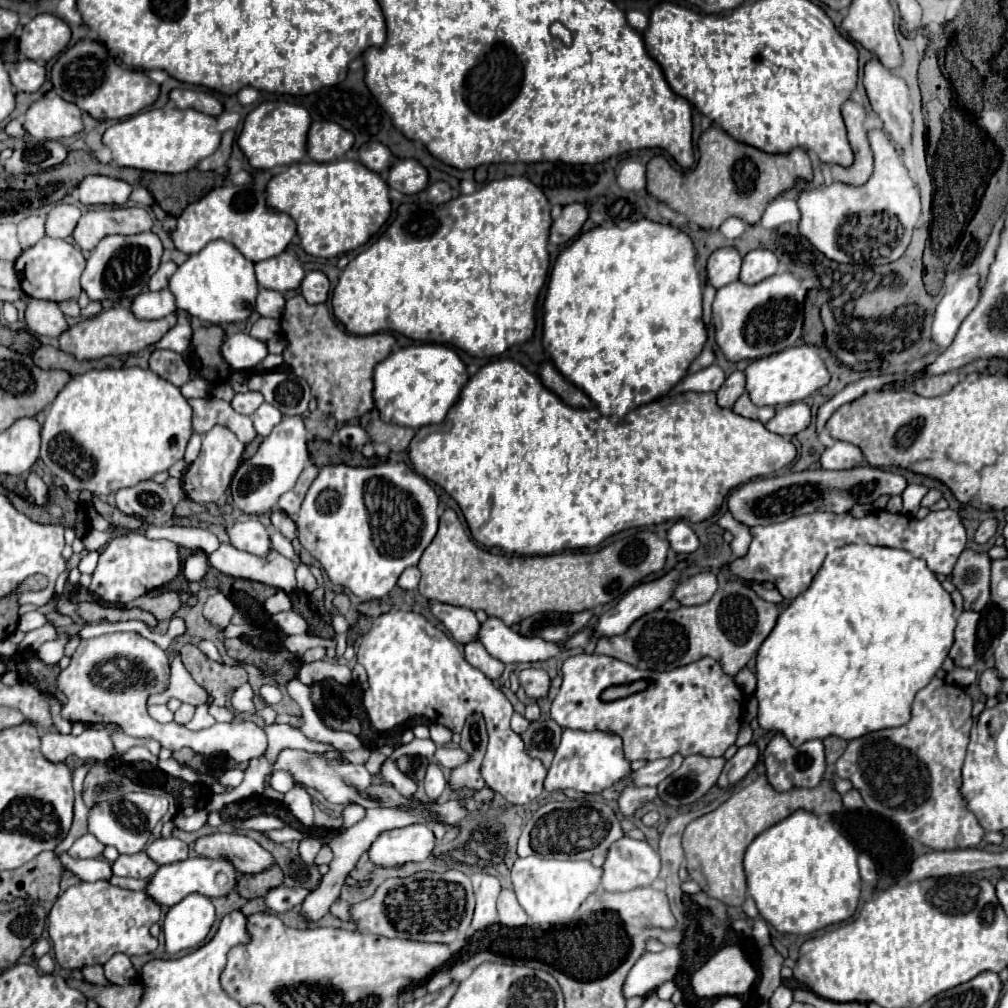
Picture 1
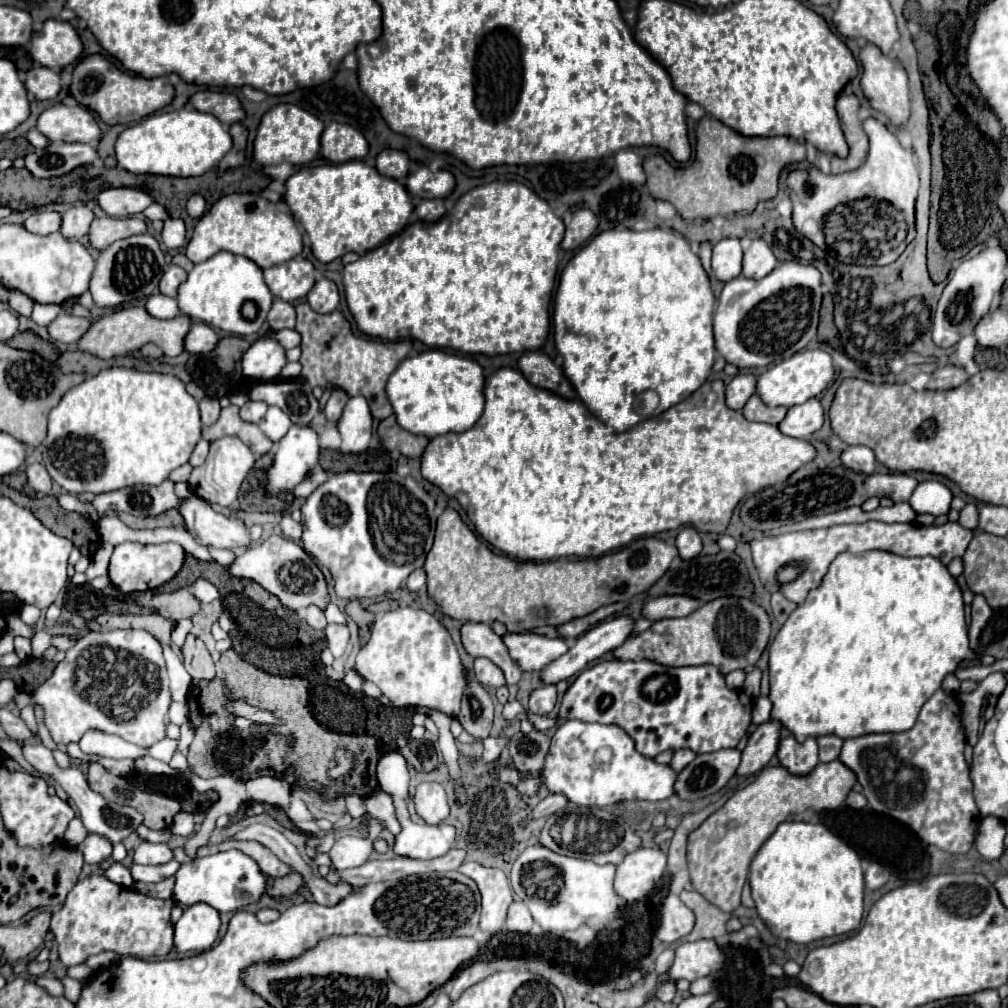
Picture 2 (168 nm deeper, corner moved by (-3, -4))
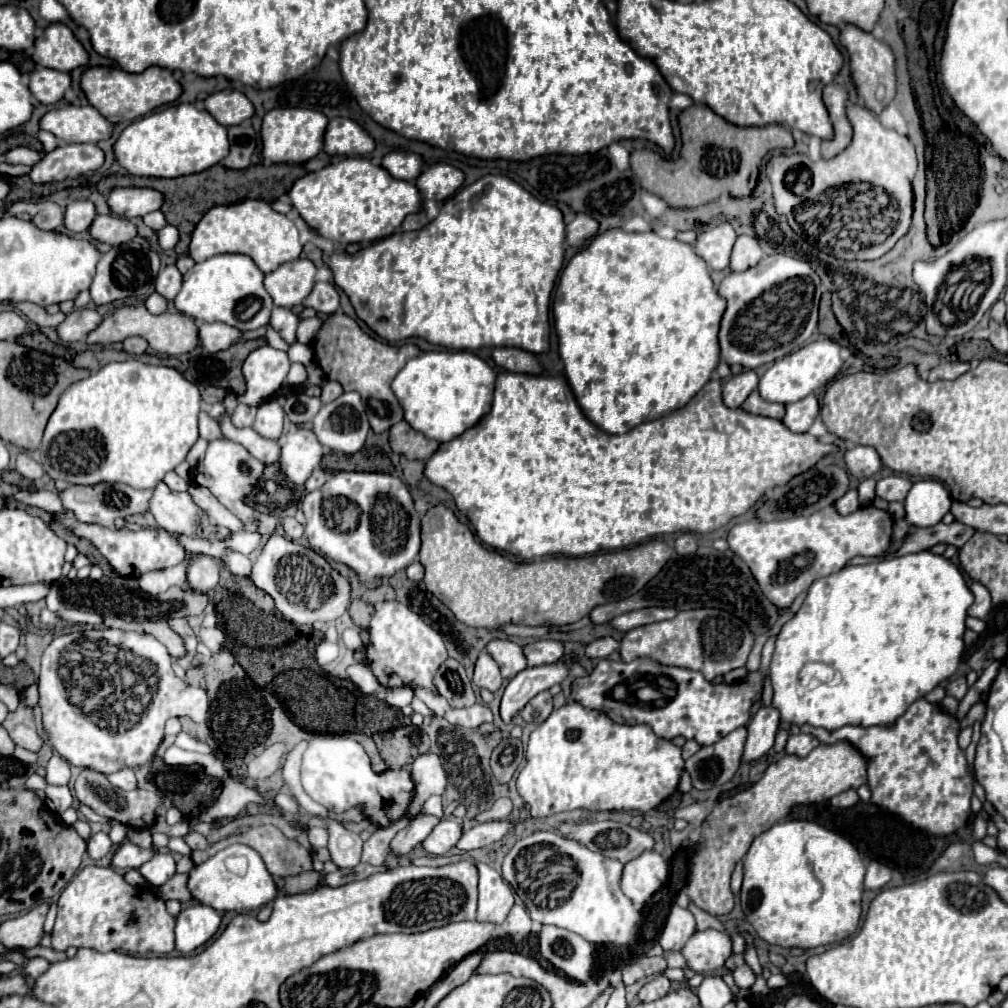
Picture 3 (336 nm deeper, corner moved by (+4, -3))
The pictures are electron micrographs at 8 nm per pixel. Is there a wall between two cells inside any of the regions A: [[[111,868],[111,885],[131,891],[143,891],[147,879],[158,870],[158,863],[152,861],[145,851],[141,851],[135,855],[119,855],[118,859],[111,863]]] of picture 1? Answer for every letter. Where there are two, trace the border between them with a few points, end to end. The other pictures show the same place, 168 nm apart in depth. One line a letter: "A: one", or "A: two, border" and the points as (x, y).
A: two, border (113, 876), (144, 878), (146, 880)

